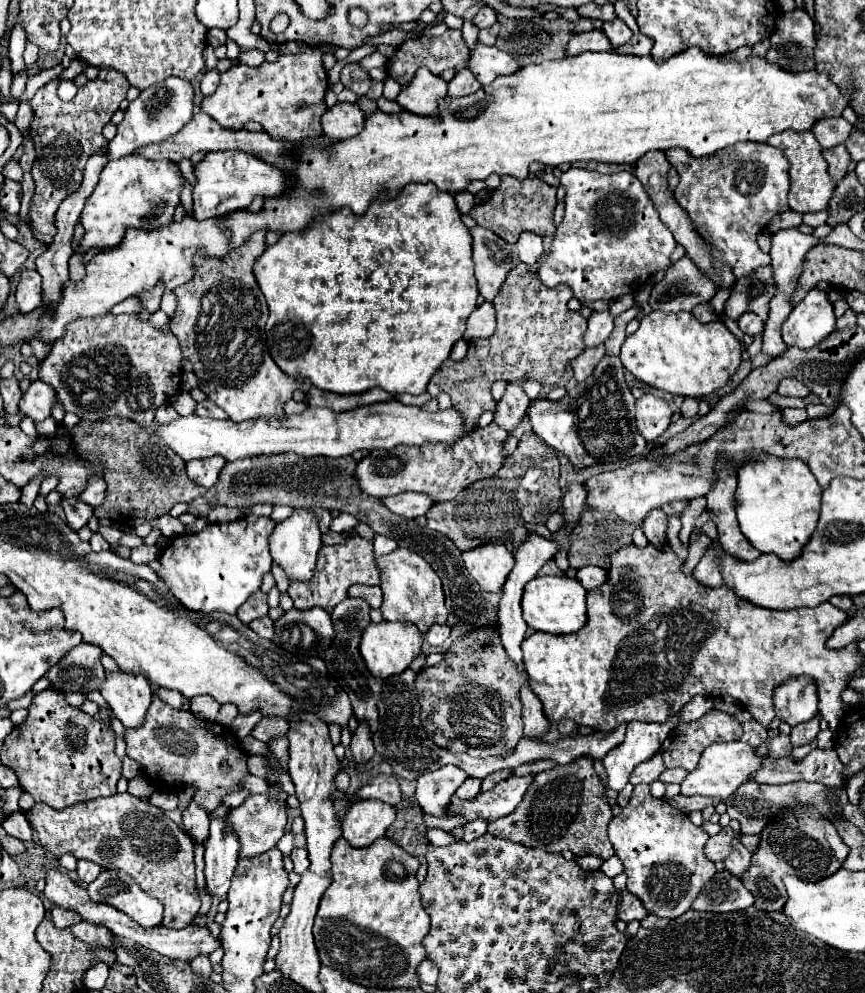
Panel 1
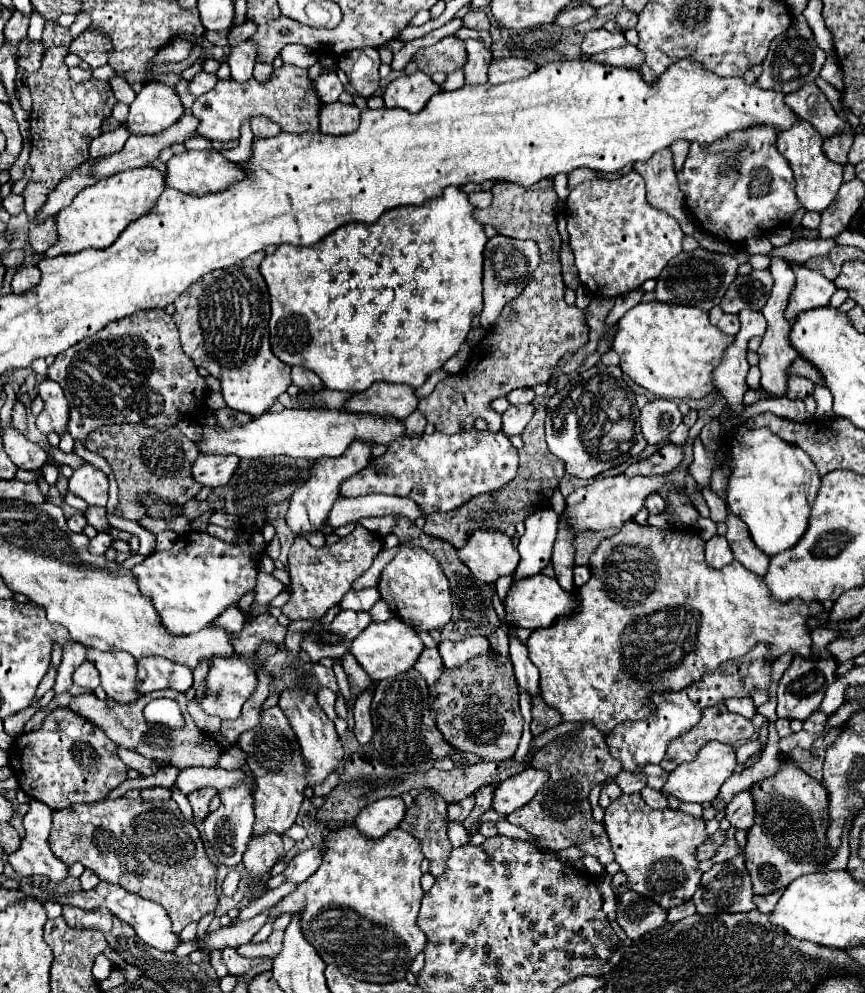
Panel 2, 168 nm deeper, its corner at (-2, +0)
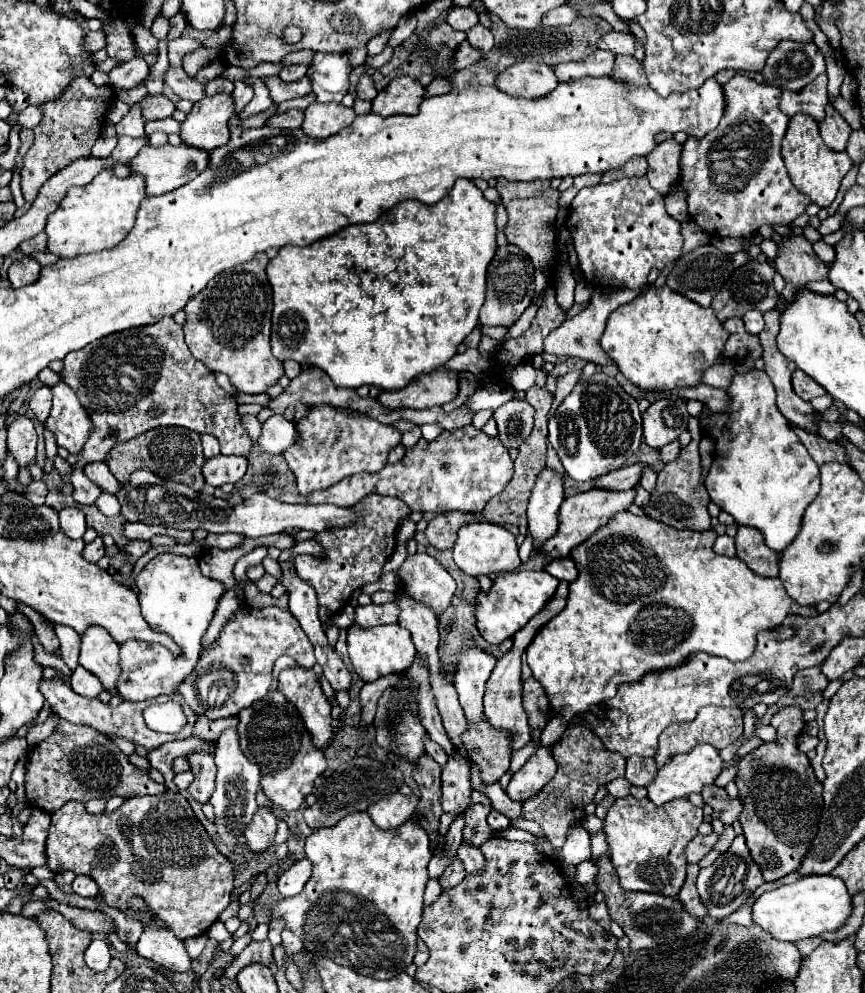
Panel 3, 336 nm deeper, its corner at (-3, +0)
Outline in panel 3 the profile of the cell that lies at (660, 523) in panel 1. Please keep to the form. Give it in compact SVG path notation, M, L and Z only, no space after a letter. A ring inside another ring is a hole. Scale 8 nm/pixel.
M645 464L645 468L641 470L641 486L643 486L647 492L653 492L655 482L657 482L657 472L655 472L649 464Z

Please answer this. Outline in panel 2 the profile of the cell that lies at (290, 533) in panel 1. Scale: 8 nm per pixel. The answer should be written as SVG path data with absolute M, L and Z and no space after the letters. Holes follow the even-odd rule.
M360 442L348 446L348 452L344 452L344 456L340 458L316 460L318 466L316 466L316 472L312 472L312 480L308 480L308 484L298 488L290 498L290 508L286 514L286 524L290 532L294 536L306 536L310 532L320 532L326 526L328 512L340 494L342 482L346 482L350 476L360 472L368 462L370 462L370 446L360 444Z

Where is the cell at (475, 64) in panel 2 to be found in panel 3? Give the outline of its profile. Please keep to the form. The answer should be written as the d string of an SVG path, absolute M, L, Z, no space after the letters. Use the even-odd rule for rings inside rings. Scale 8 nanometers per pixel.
M473 26L469 32L465 32L467 34L467 40L469 40L469 44L473 44L473 46L477 46L477 48L481 48L485 54L493 48L493 34L491 34L491 30L489 28L485 28L485 26Z

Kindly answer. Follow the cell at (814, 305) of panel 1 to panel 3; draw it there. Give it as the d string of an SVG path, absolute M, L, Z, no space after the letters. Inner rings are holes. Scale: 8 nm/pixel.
M785 236L779 244L779 252L773 264L787 282L781 292L787 302L793 300L793 294L799 288L809 288L817 294L835 292L835 286L827 278L829 268L819 260L805 236Z

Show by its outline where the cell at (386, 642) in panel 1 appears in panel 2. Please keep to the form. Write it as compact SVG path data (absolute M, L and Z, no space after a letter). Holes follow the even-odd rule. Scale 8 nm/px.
M390 618L386 622L372 622L368 628L364 628L352 642L350 652L354 654L358 664L368 672L368 676L374 682L380 682L380 680L392 678L396 674L408 672L416 664L416 660L422 652L422 640L414 628L408 628L398 618Z

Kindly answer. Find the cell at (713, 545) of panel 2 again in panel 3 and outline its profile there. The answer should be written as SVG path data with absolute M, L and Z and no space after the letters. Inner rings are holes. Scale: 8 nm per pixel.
M719 536L713 550L723 556L735 556L735 540L731 536Z

